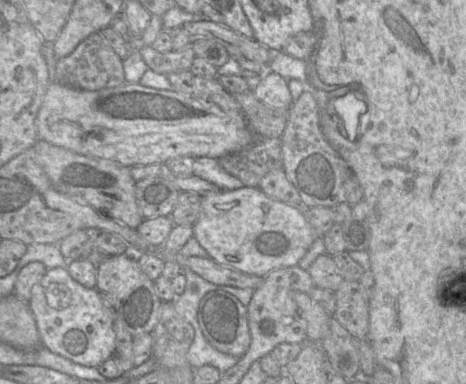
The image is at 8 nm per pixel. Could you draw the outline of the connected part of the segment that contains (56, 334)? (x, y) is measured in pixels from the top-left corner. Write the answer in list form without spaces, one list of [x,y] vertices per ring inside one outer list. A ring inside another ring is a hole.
[[[66,268],[47,270],[40,282],[33,286],[28,306],[35,318],[41,344],[51,352],[80,365],[95,368],[112,357],[116,346],[116,334],[110,312],[105,308],[99,292],[75,281]]]

